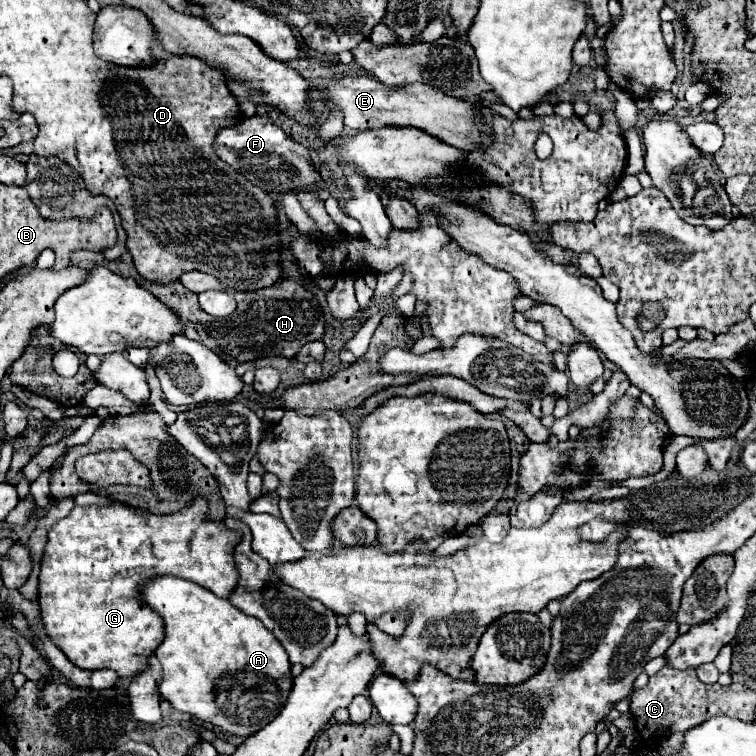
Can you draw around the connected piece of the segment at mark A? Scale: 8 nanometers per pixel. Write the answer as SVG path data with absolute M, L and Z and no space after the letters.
M164 576L148 580L142 588L144 602L156 610L166 622L166 638L158 646L156 656L162 662L164 678L160 682L160 694L176 710L210 722L228 734L248 738L272 722L286 704L292 688L290 660L282 644L274 638L264 624L252 616L246 616L230 604L230 600L218 598L210 590L188 582L184 578Z

